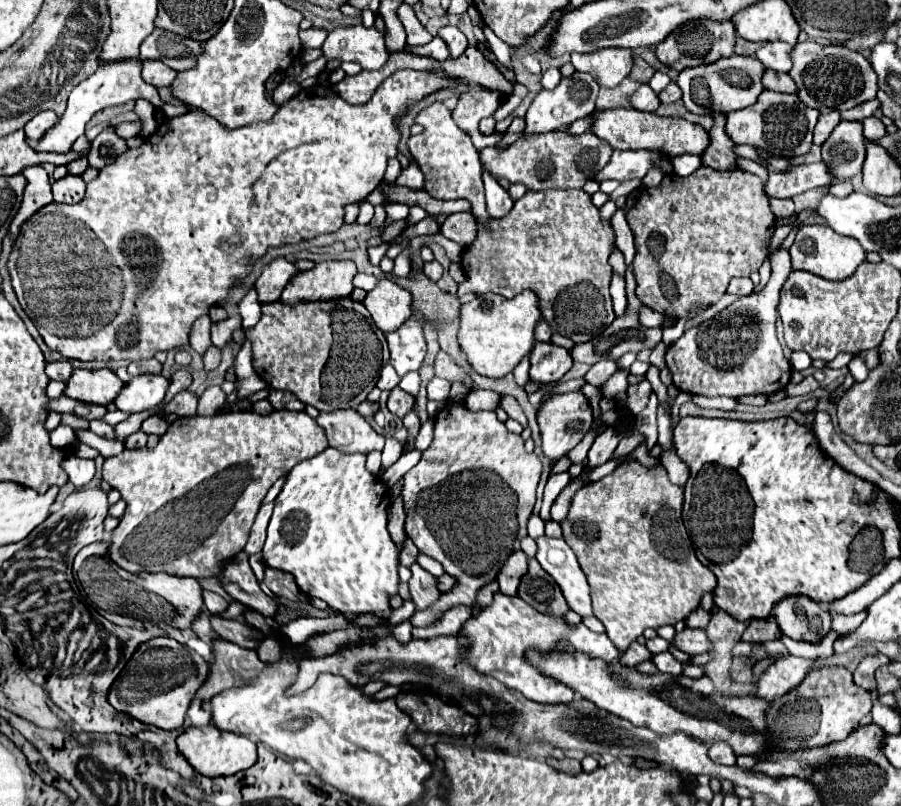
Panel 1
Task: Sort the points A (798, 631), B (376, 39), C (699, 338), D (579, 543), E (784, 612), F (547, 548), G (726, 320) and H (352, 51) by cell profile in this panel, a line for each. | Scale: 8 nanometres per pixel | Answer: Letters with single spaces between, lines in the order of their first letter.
A E
B H
C G
D
F

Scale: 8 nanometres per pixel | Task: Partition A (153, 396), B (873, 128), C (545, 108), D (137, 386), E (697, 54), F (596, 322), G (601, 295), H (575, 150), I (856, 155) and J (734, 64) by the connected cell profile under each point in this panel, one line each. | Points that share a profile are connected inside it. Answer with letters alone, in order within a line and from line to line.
A D
B
C
E
F G
H
I
J

